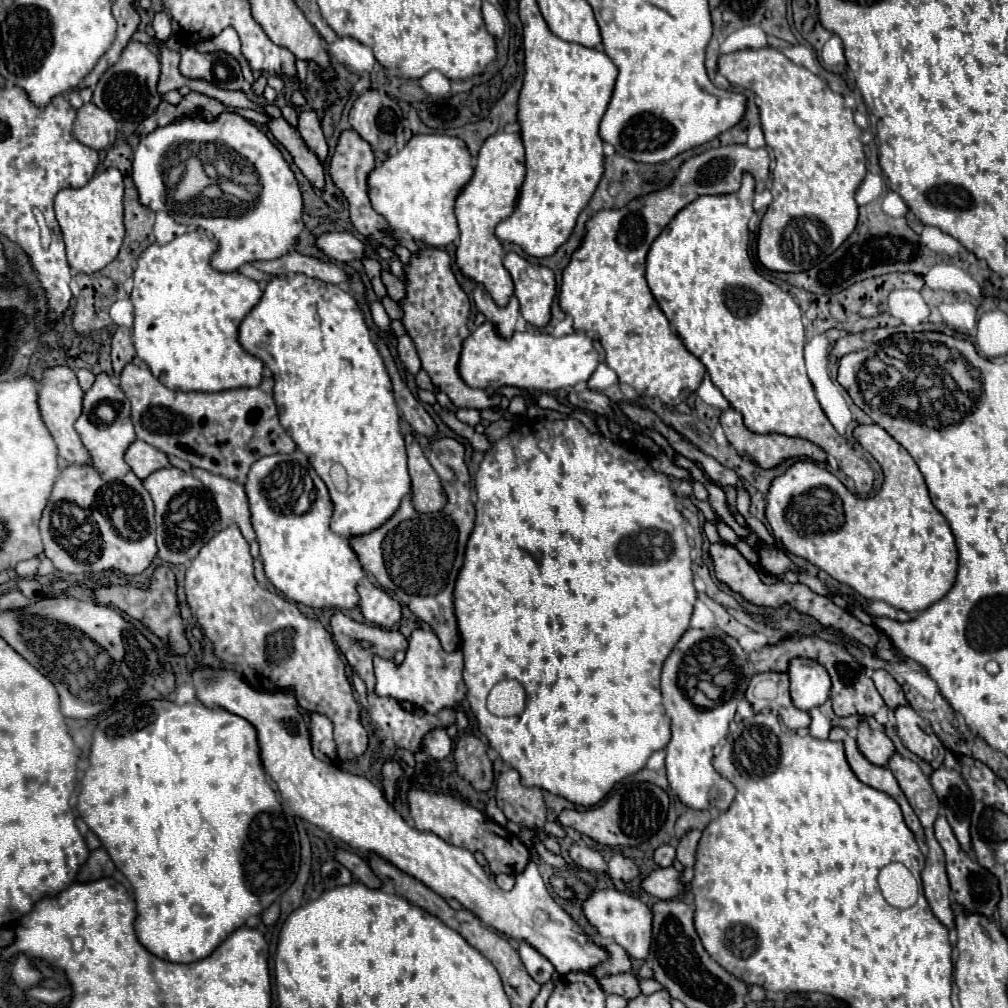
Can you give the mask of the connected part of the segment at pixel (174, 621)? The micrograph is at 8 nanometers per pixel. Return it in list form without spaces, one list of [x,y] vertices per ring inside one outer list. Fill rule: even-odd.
[[[166,566],[156,568],[148,590],[138,590],[134,586],[104,586],[104,588],[94,590],[94,600],[102,602],[102,604],[112,604],[118,610],[126,612],[130,618],[142,620],[160,640],[164,640],[170,646],[170,650],[174,654],[186,654],[190,650],[190,642],[184,634],[184,624],[182,624],[180,610],[178,610],[176,582],[174,582],[174,574],[170,568],[166,568]]]

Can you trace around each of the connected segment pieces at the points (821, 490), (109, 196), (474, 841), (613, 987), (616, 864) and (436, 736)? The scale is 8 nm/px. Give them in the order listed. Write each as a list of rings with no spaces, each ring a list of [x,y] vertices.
[[[878,424],[856,426],[854,438],[884,470],[884,486],[874,498],[852,494],[838,478],[810,460],[792,464],[776,478],[766,494],[766,518],[772,534],[780,538],[788,552],[810,560],[832,578],[854,588],[868,600],[882,600],[906,612],[922,612],[948,594],[958,568],[958,550],[948,520],[934,508],[924,476],[914,458]]]
[[[108,168],[96,174],[82,188],[66,188],[58,192],[54,200],[54,211],[66,242],[68,262],[74,270],[94,274],[118,256],[126,232],[122,200],[124,180],[116,168]]]
[[[410,788],[408,790],[408,806],[410,806],[410,816],[414,820],[414,826],[418,830],[434,832],[442,840],[452,842],[454,846],[466,848],[470,852],[482,852],[488,860],[492,874],[506,872],[506,874],[516,876],[526,868],[526,864],[530,860],[530,850],[526,848],[526,844],[520,838],[510,834],[506,828],[498,826],[492,818],[488,818],[478,808],[462,804],[462,802],[454,800],[452,796],[434,794],[434,792],[426,792],[420,788]]]
[[[632,972],[604,976],[600,980],[600,984],[602,984],[602,990],[606,994],[618,994],[618,996],[624,996],[626,1000],[632,1000],[640,994],[640,986],[632,984]]]
[[[616,854],[610,858],[610,876],[614,880],[622,880],[624,884],[628,884],[640,878],[640,868],[632,858]]]
[[[444,728],[432,730],[424,740],[424,752],[434,760],[444,760],[452,750],[452,740],[448,738]]]

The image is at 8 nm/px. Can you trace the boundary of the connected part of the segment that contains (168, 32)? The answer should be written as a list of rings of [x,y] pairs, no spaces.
[[[158,12],[154,16],[154,22],[152,22],[154,30],[156,30],[156,38],[158,40],[168,40],[172,36],[172,28],[170,28],[170,18],[166,16],[166,12]]]

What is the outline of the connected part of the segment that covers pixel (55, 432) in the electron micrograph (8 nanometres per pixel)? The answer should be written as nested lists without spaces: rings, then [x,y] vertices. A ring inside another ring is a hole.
[[[56,366],[56,368],[44,370],[44,380],[38,390],[38,404],[40,404],[42,420],[58,444],[58,456],[70,464],[90,464],[90,454],[86,452],[80,436],[74,430],[74,422],[82,414],[82,396],[84,392],[78,384],[78,378],[68,366]]]

